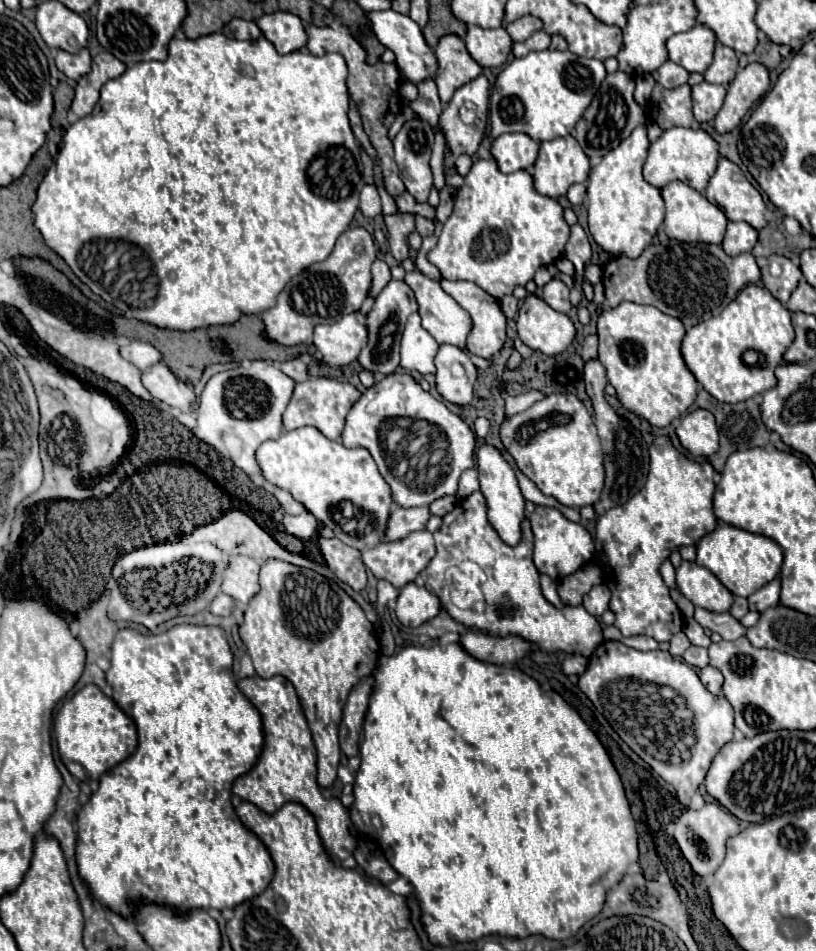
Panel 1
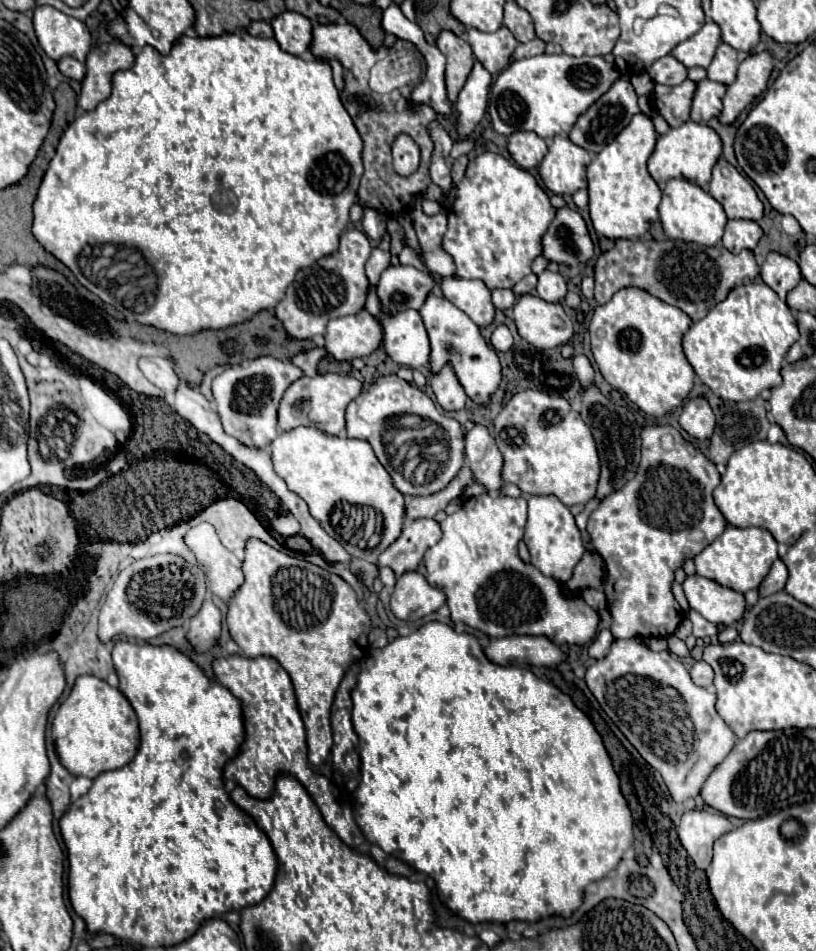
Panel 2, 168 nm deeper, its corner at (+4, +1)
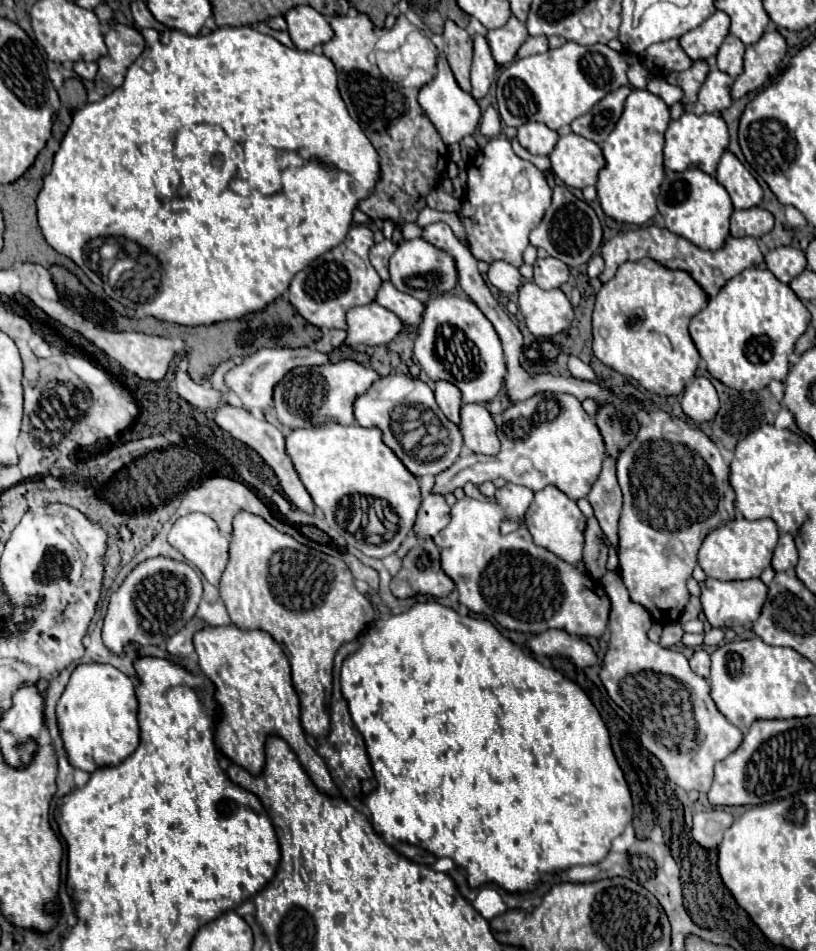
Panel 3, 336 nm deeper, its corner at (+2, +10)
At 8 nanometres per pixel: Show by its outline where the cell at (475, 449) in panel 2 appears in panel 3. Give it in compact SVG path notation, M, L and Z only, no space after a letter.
M464 404L460 410L460 430L466 448L476 454L498 454L500 440L496 436L496 424L490 412L482 404Z

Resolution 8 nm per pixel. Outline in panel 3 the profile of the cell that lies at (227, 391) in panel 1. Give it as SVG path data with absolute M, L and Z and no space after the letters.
M262 348L256 354L244 358L244 362L236 364L232 370L228 370L226 376L224 376L224 384L240 398L242 406L248 412L256 410L256 412L266 414L272 408L274 386L292 368L298 368L298 366L318 366L318 364L324 364L324 362L328 362L328 356L326 354L316 354L316 350L312 350L312 348L296 348L296 350L290 350L290 348Z

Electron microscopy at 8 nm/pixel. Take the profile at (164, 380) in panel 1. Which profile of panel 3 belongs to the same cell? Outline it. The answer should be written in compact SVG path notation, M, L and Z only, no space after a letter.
M224 404L224 406L216 408L216 410L208 410L206 414L208 414L222 430L226 430L232 438L236 438L236 440L240 440L242 444L246 444L246 446L250 446L252 450L256 450L256 452L260 454L260 458L276 472L278 482L280 482L284 494L288 496L288 500L290 500L298 510L314 516L314 508L316 508L316 506L314 506L314 502L312 502L312 496L308 494L308 490L306 490L304 484L300 482L300 478L298 478L298 474L296 474L290 458L286 456L286 452L284 452L284 436L282 436L282 432L280 432L278 428L274 428L274 426L272 426L270 422L266 422L264 418L258 418L258 416L246 412L244 408L232 406L232 404Z

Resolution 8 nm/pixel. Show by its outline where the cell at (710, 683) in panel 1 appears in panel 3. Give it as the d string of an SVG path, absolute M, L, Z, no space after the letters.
M696 650L694 656L690 658L690 668L702 676L702 678L708 678L710 674L710 654L704 652L704 650Z

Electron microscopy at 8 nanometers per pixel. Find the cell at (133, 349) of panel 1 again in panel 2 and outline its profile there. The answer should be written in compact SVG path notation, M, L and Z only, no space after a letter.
M144 357L140 359L140 371L148 381L160 387L166 393L174 393L178 387L178 377L168 359L162 357Z

